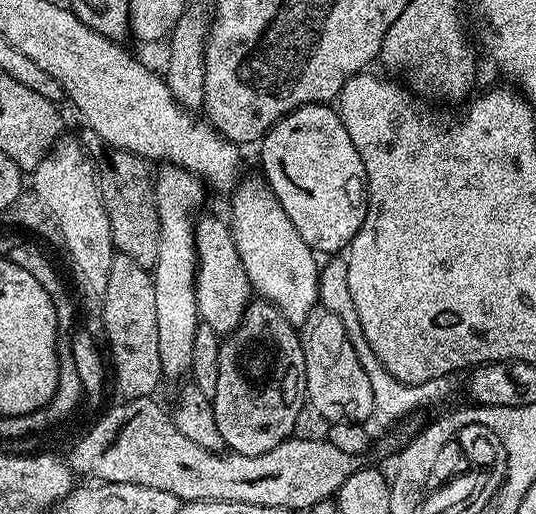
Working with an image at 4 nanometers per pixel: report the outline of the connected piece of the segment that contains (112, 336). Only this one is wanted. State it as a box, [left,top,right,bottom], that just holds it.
[104,253,164,401]

